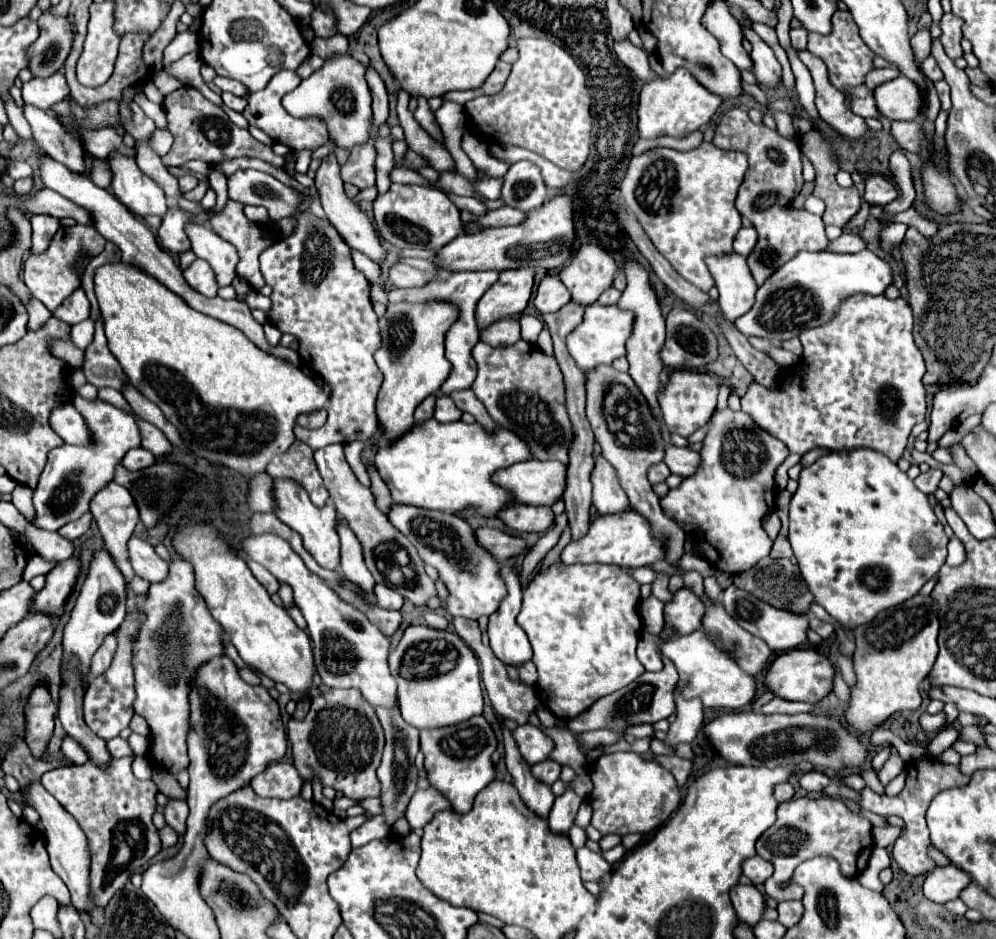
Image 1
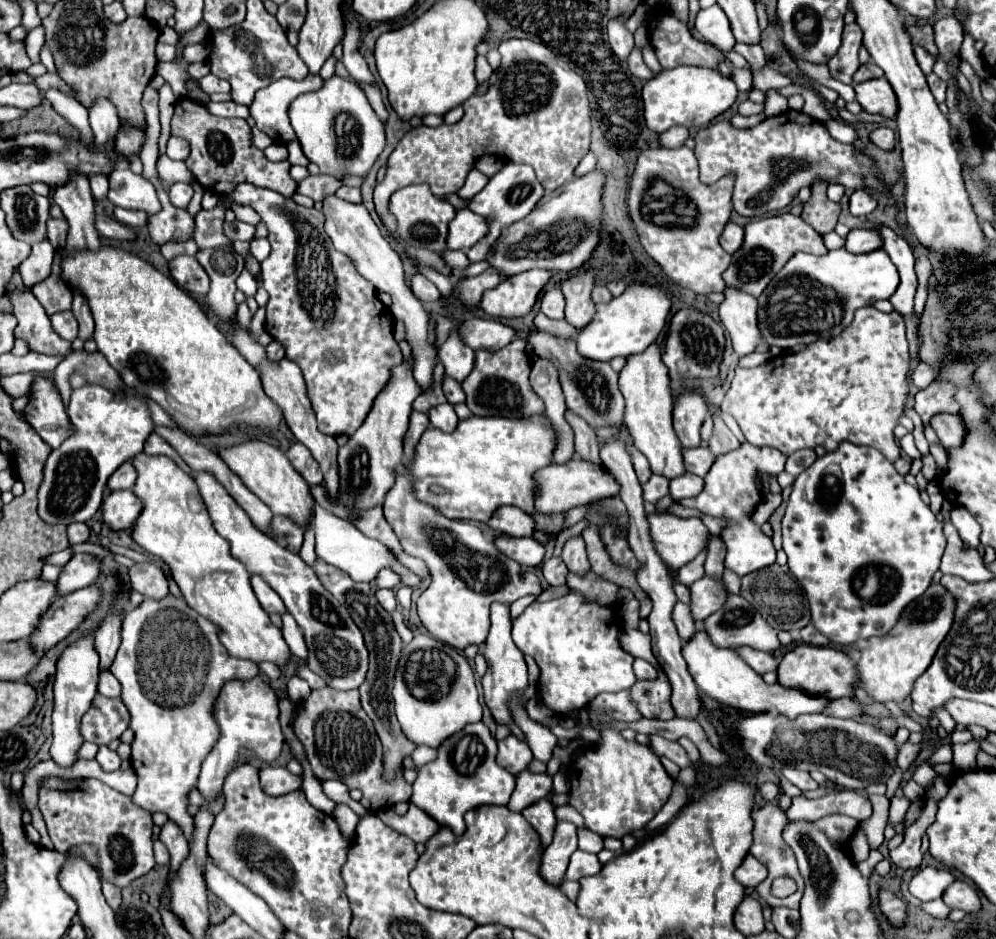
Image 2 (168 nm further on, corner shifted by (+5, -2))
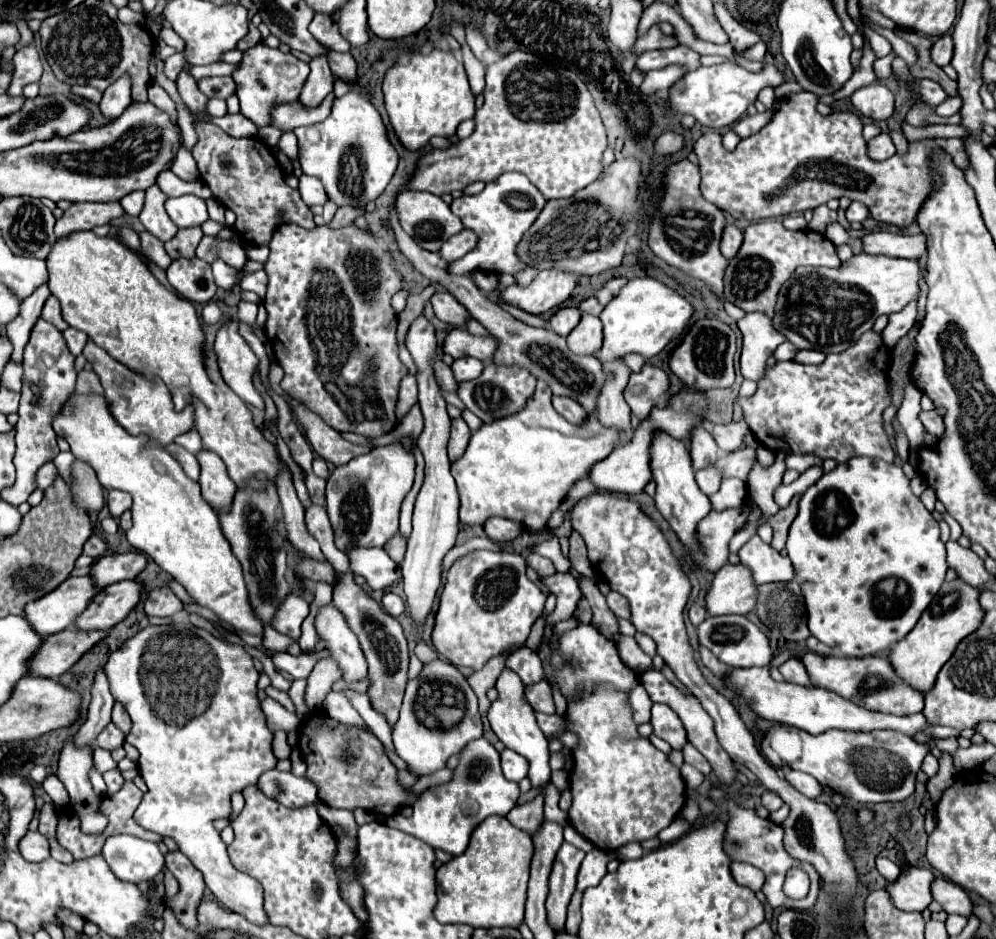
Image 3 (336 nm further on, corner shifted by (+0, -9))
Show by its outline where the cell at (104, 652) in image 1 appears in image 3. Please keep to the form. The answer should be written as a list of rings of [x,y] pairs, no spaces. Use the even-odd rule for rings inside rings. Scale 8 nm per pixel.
[[[114,703],[114,709],[112,709],[112,723],[114,725],[118,725],[120,727],[120,731],[122,733],[126,733],[128,735],[128,729],[132,727],[132,721],[130,721],[130,717],[128,717],[128,713],[126,713],[126,709],[122,707],[122,703]]]

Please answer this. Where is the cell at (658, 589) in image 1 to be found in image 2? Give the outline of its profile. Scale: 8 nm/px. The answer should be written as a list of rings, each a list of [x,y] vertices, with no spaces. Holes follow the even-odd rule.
[[[675,604],[675,610],[673,610],[673,622],[679,630],[679,636],[681,640],[685,642],[687,638],[691,638],[697,630],[697,624],[695,620],[691,618],[691,612],[689,612],[689,606],[687,604]]]

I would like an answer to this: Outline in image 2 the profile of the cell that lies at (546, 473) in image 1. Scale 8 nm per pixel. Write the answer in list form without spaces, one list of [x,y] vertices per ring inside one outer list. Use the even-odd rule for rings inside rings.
[[[569,460],[565,464],[551,464],[539,470],[535,474],[535,510],[541,514],[555,514],[555,512],[567,512],[575,506],[583,506],[601,498],[611,498],[617,494],[619,486],[611,478],[609,472],[599,470],[599,466],[585,462],[585,460]]]

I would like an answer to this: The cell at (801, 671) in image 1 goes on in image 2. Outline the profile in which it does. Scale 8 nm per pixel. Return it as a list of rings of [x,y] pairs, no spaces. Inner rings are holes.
[[[799,644],[791,652],[787,652],[777,668],[777,682],[781,686],[799,686],[799,690],[807,690],[807,694],[827,694],[827,698],[835,700],[841,696],[851,696],[855,686],[855,662],[835,650],[835,648],[819,648],[811,644]]]

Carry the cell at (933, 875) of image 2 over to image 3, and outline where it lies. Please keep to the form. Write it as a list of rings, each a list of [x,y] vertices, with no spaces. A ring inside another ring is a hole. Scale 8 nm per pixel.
[[[908,867],[898,875],[896,881],[888,883],[884,891],[890,893],[890,901],[898,909],[924,911],[932,903],[932,893],[930,893],[932,879],[934,879],[932,871]]]

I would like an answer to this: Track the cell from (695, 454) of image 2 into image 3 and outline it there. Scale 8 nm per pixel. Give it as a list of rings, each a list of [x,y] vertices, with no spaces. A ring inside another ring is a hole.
[[[746,447],[746,449],[738,449],[734,453],[722,455],[720,461],[714,463],[714,467],[720,467],[724,471],[724,477],[738,477],[744,479],[744,483],[748,481],[748,473],[752,471],[756,463],[756,449]]]

